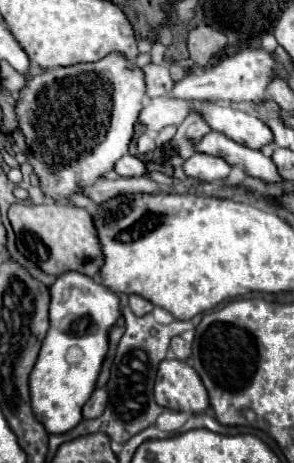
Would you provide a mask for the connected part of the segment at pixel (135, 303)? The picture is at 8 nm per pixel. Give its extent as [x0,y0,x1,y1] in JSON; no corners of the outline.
[130,295,154,317]

